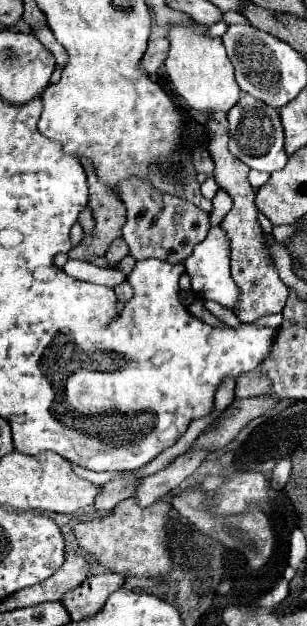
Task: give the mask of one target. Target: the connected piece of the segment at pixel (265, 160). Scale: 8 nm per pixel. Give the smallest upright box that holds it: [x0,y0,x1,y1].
[227,94,287,172]

